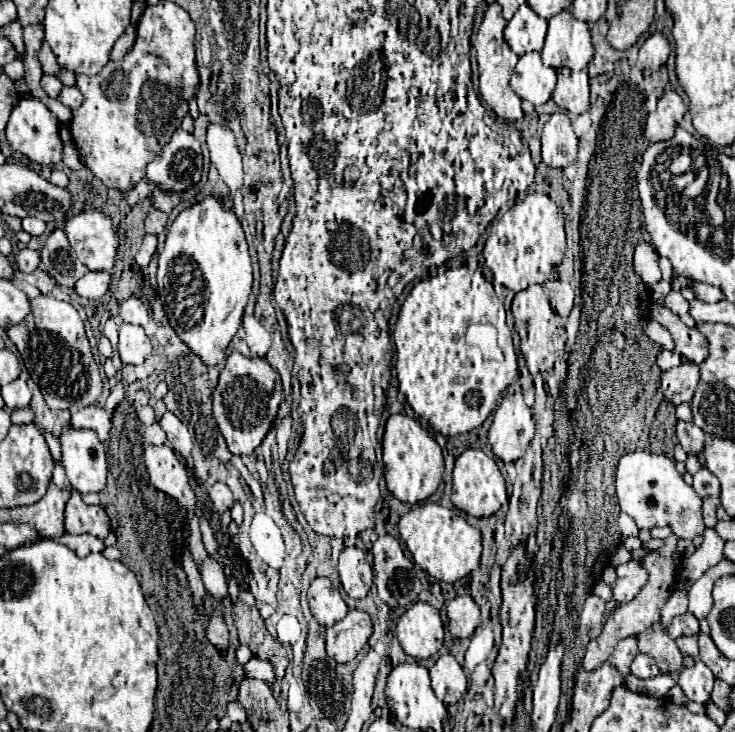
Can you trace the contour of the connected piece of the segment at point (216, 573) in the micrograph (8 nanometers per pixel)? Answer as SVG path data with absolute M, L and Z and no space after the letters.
M207 558L203 562L201 578L203 578L205 590L211 594L213 600L219 600L221 602L227 596L227 582L225 582L225 574L223 574L221 564L217 564L215 560Z

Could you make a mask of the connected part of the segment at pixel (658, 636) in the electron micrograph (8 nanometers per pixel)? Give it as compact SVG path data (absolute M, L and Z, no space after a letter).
M655 630L649 634L639 634L639 652L649 654L657 660L657 666L665 674L677 674L683 668L683 654L677 648L675 640L665 630Z

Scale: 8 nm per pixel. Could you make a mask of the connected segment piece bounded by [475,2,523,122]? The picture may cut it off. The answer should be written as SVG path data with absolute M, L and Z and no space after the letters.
M497 2L491 4L485 10L485 18L479 26L475 50L477 50L477 64L479 64L479 94L481 94L481 98L493 108L493 112L499 118L513 122L513 120L519 120L523 116L521 98L509 86L509 80L511 80L511 74L513 74L513 68L515 68L519 56L511 52L511 48L507 46L507 42L503 38L505 24L507 24L507 20L501 16L501 6Z

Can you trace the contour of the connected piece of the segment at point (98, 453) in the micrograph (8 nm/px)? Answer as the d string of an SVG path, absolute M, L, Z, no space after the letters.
M67 428L59 440L69 484L81 494L101 492L107 484L107 460L97 434L93 430Z

